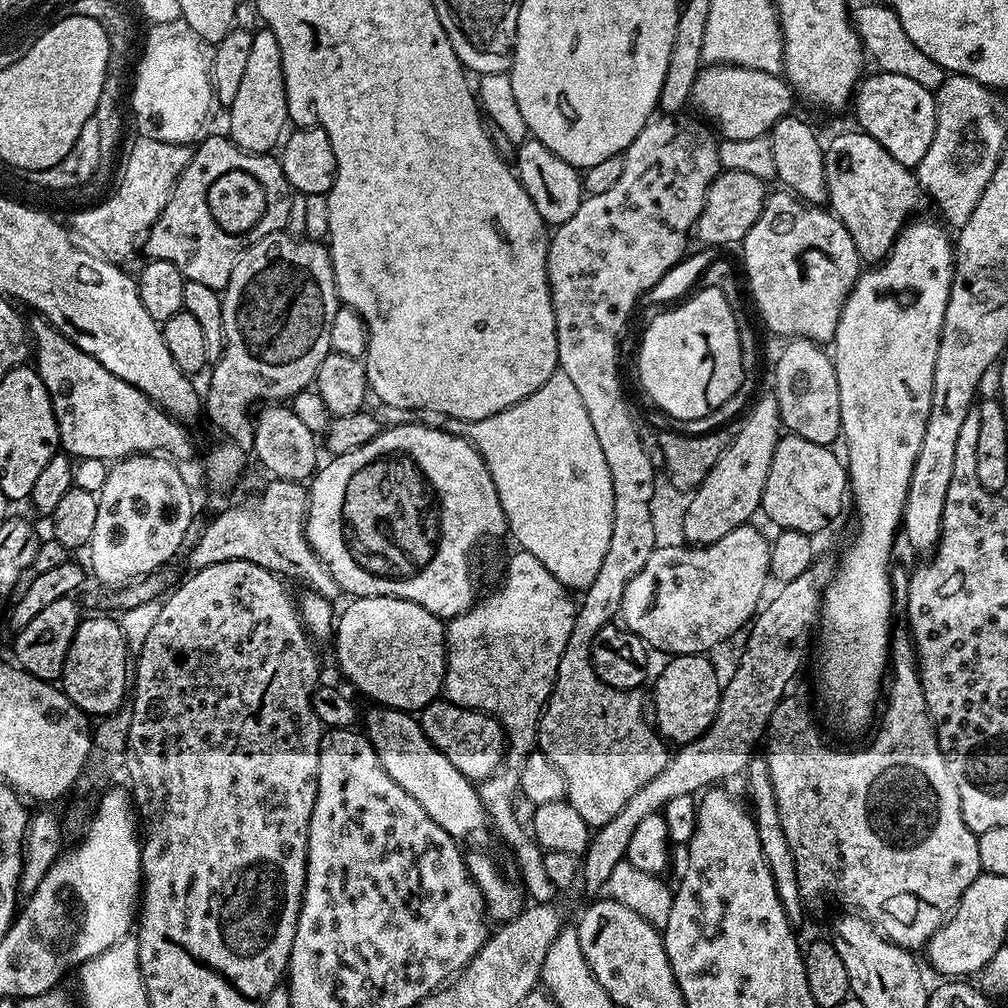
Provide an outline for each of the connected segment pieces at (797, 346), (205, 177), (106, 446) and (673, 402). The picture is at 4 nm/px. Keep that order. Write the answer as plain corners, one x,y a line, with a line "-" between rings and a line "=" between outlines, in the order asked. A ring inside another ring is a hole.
792,338
780,352
776,360
776,369
772,372
774,395
780,411
780,423
791,435
806,438
809,442
818,442
829,446
835,445
835,440
841,439
842,426
842,398
838,394
838,374
831,355
824,353
825,349
815,340
=
208,134
195,145
192,161
185,166
172,185
172,193
167,198
165,208
158,214
157,220
142,241
142,252
145,252
149,261
173,263
185,281
202,282
202,286
217,290
228,285
230,270
234,270
234,262
244,251
246,240
243,235
236,236
219,228
207,206
207,191
222,174
232,170
252,174
262,186
268,203
261,220
246,234
247,241
260,241
266,238
266,234
287,229
294,193
286,182
286,174
279,159
275,155
262,152
243,152
227,135
=
43,318
33,319
30,324
30,340
34,345
34,367
42,378
46,390
50,394
50,402
54,410
54,418
58,422
60,448
69,457
77,461
86,458
102,459
107,462
124,460
127,456
141,454
160,454
173,461
188,460
192,456
192,436
185,425
163,412
146,394
142,394
130,382
110,374
102,362
98,362
86,350
74,346
70,338
66,338
=
703,290
704,292
693,291
690,298
683,301
684,308
676,308
680,306
672,306
667,310
668,316
656,316
652,320
652,325
644,332
644,365
640,368
640,384
648,391
648,396
664,411
665,417
673,416
679,420
693,420
694,418
702,418
706,414
710,414
714,410
718,410
718,406
722,406
722,402
726,402
726,398
730,398
740,388
740,383
744,377
744,366
740,363
740,335
738,334
738,326
736,318
730,306
730,302
724,300
724,295
715,290

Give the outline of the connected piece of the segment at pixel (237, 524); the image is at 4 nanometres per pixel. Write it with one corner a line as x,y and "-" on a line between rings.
272,478
268,482
260,496
253,498
252,504
236,504
218,513
205,526
196,545
187,549
189,569
214,566
218,562
245,560
275,572
281,578
293,576
305,584
303,587
307,591
317,592
335,601
341,595
338,582
334,582
334,574
330,574
322,558
318,558
310,546
308,535
304,533
304,523
308,517
308,488
298,481

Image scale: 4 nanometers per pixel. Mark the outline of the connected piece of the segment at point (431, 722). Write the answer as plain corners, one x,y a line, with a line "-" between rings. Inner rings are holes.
437,698
422,709
418,719
426,738
430,738
432,745
446,754
458,770
462,770
467,780
485,780
502,767
506,758
507,737
501,724
487,712
463,708
446,698

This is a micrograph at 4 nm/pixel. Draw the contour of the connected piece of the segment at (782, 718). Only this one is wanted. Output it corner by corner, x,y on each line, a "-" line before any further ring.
901,634
901,636
891,637
890,675
886,680
886,695
882,700
882,711
879,713
878,723
875,725
876,733
873,734
872,741
861,752
832,752
831,746
824,741
824,736
820,733
820,728
816,725
816,720
812,717
807,702
800,696
792,695
785,694
778,702
778,706
774,706
774,714
770,714
762,755
766,766
770,768
770,782
773,783
778,814
782,814
782,830
786,830
786,842
790,842
790,854
794,854
800,895
805,901
812,902
815,896
820,896
823,892
836,892
837,898
842,903
849,904
852,907
849,909
855,910
865,920
876,925
889,940
898,946
909,950
923,949
928,939
952,915
962,894
966,894
966,886
970,886
970,882
974,882
974,878
982,874
982,869
978,862
977,833
972,832
970,826
966,826
962,818
962,806
958,802
958,790
954,786
952,771
948,769
948,763
936,741
936,729
932,727
932,719
928,716
928,707
922,694
920,669
916,663
916,649
912,647
911,636

